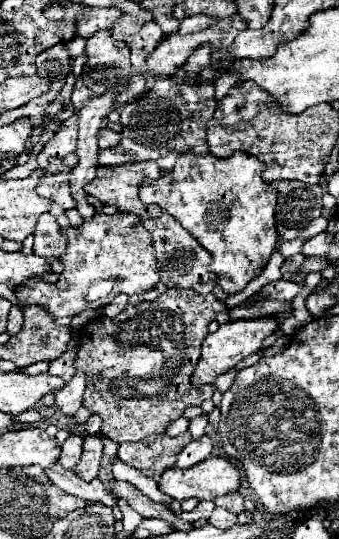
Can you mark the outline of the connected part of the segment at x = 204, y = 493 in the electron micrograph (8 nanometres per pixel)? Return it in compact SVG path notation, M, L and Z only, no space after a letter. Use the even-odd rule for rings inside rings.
M212 455L190 469L166 469L160 477L158 489L176 501L188 497L198 497L202 501L232 493L238 489L238 483L240 471L228 459Z

